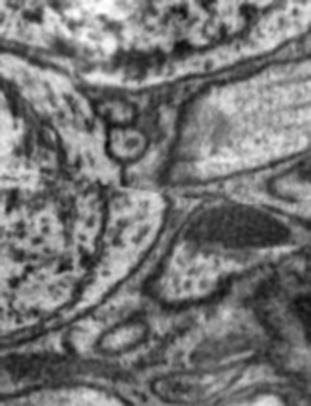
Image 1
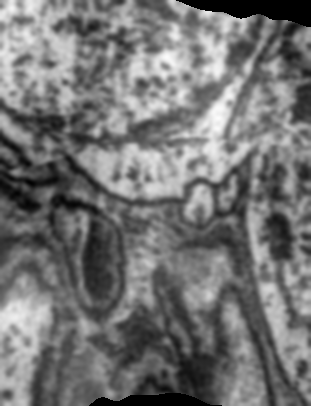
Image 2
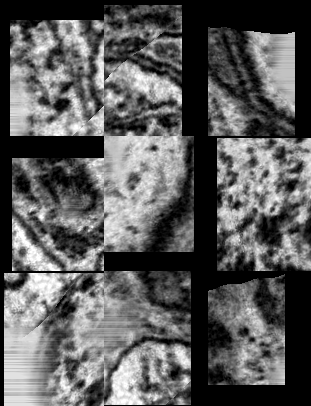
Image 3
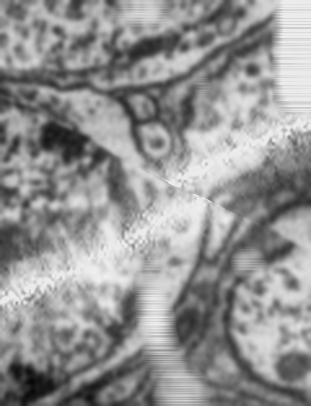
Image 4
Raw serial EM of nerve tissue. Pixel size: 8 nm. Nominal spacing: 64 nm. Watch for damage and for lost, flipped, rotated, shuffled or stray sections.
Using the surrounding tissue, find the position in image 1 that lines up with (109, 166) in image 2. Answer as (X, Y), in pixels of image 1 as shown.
(140, 237)

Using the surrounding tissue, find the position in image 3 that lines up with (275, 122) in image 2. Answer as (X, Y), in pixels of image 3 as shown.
(51, 126)

